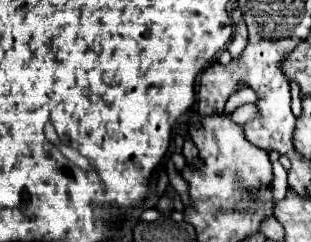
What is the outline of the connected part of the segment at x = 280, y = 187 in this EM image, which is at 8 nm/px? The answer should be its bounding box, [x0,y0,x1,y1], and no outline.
[272,162,290,202]

